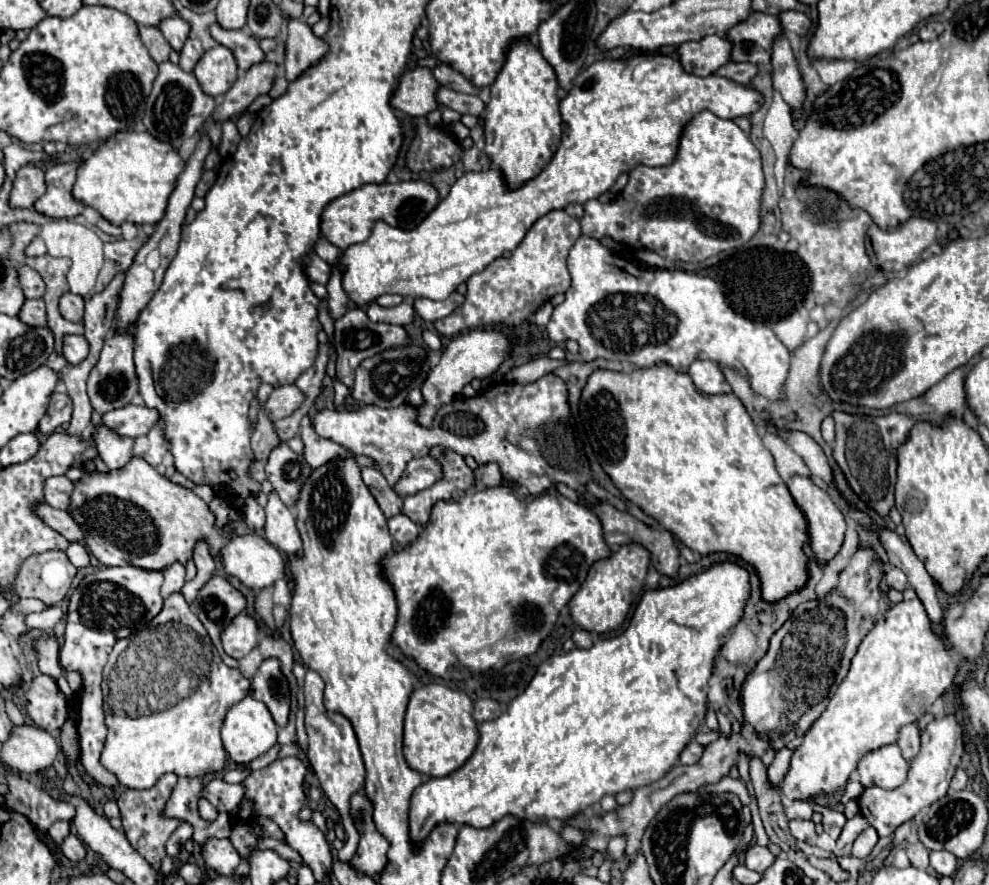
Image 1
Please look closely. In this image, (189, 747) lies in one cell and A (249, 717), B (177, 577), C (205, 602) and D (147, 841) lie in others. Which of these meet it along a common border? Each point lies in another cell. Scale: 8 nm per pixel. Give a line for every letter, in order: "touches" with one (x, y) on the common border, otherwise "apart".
A: touches (222, 724)
B: touches (171, 593)
C: touches (210, 639)
D: touches (154, 784)

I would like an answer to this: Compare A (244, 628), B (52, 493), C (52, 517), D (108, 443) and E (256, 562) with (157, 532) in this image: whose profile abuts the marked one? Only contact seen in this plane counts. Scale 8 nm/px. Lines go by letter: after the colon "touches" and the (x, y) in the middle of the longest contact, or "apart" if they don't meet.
A: apart
B: touches (70, 495)
C: touches (76, 523)
D: touches (123, 465)
E: touches (223, 545)

